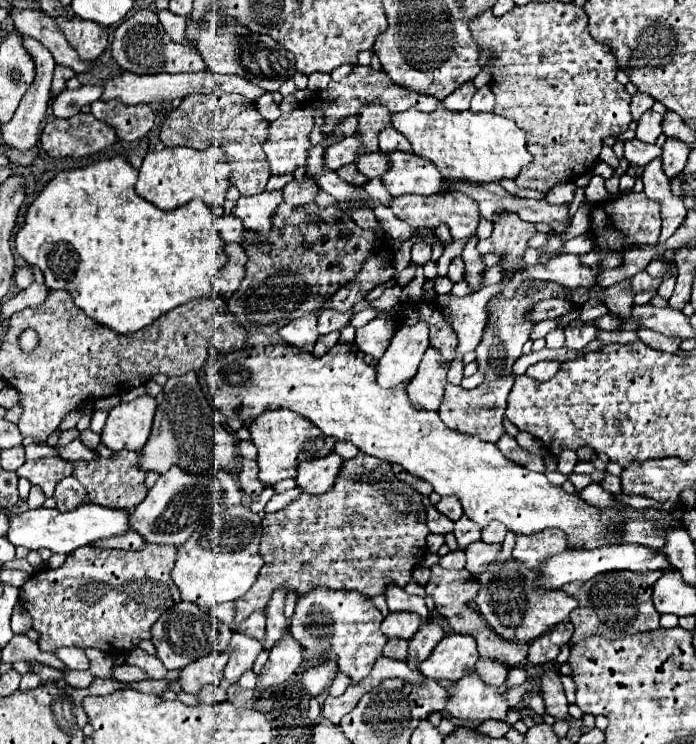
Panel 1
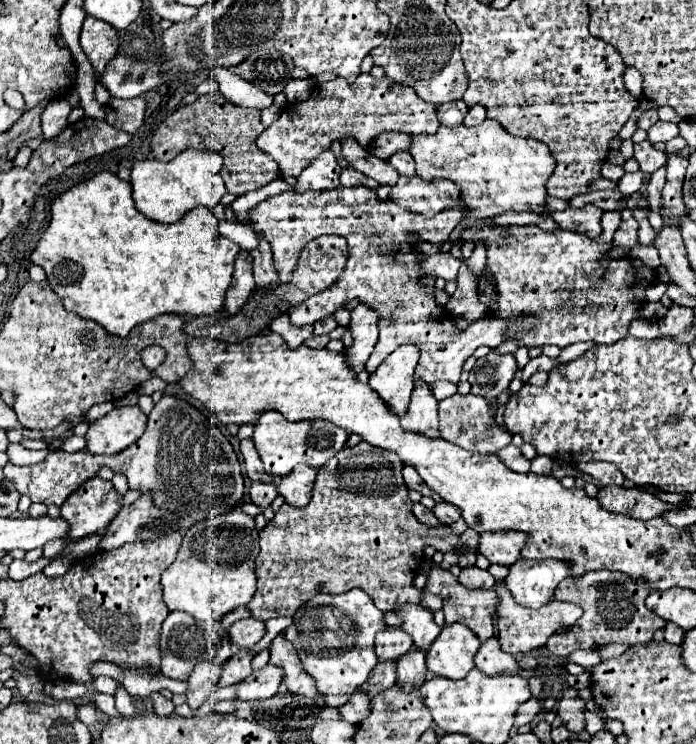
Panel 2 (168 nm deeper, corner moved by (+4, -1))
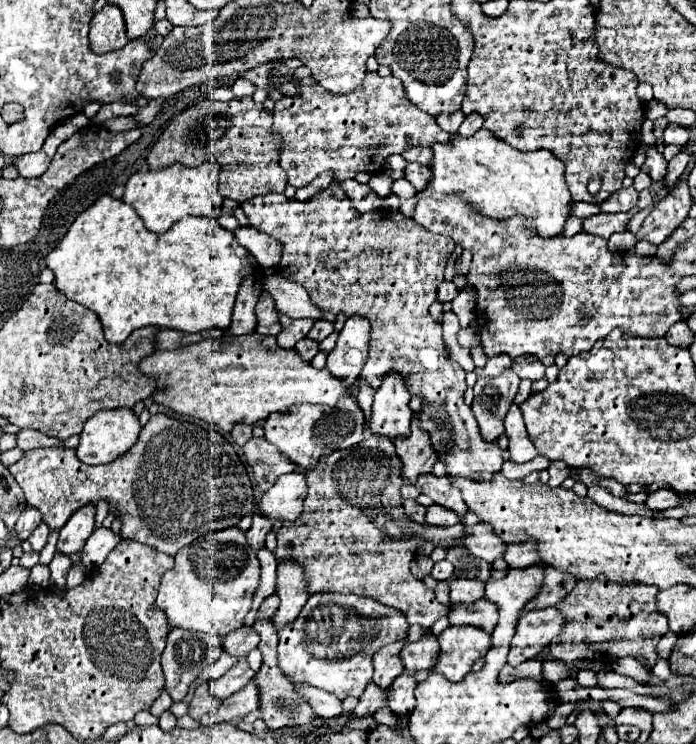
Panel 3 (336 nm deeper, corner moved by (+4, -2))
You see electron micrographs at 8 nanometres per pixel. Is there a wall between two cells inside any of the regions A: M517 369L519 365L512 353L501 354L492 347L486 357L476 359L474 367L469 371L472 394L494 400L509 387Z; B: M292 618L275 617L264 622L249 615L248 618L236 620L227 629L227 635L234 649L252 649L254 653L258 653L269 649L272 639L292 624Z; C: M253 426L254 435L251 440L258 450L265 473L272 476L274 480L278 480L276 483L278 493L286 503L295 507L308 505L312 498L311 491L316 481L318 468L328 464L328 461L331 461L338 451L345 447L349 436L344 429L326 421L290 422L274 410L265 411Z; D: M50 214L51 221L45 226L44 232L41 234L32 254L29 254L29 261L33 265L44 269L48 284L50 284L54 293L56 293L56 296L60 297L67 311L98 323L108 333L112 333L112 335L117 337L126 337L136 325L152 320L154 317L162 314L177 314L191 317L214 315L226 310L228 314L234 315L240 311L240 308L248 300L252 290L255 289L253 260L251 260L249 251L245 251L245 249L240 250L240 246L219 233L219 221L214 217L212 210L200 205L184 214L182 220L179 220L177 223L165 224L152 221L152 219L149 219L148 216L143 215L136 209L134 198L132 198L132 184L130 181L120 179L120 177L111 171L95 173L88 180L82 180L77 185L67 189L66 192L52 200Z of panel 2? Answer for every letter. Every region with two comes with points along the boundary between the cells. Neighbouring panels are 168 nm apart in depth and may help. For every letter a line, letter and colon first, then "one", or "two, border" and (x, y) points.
A: one
B: two, border (265, 622), (265, 632), (252, 649)
C: two, border (317, 468), (308, 464), (298, 463), (286, 475), (277, 479)
D: two, border (240, 250), (235, 256), (232, 274), (223, 297), (225, 309)

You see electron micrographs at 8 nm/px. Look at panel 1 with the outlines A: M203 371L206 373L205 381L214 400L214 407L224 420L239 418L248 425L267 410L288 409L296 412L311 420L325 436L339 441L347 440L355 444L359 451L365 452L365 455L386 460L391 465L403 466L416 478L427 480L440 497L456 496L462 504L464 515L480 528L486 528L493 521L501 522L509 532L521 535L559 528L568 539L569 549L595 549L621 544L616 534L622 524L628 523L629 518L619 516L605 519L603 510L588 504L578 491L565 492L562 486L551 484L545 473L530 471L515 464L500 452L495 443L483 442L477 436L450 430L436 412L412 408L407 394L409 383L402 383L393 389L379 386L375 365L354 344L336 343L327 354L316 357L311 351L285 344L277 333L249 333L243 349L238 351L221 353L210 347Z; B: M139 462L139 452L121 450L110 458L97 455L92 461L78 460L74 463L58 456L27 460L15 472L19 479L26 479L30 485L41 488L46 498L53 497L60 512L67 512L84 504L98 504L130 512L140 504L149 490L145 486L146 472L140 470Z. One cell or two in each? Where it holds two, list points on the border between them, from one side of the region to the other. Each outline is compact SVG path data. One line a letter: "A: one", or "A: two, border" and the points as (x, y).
A: one
B: two, border (73, 463), (70, 474), (65, 476), (53, 489), (53, 496)

